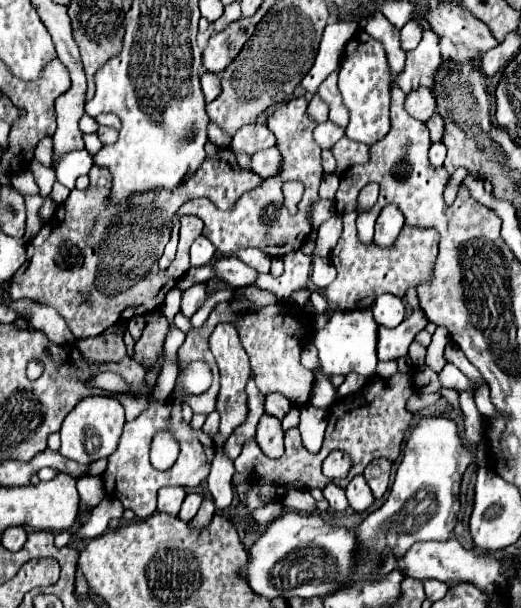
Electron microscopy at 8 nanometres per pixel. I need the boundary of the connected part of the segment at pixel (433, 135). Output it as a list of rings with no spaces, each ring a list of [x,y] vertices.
[[[432,115],[432,117],[430,117],[424,125],[428,127],[428,131],[430,131],[430,139],[432,139],[434,143],[442,139],[442,133],[444,133],[444,123],[442,123],[440,115]]]

